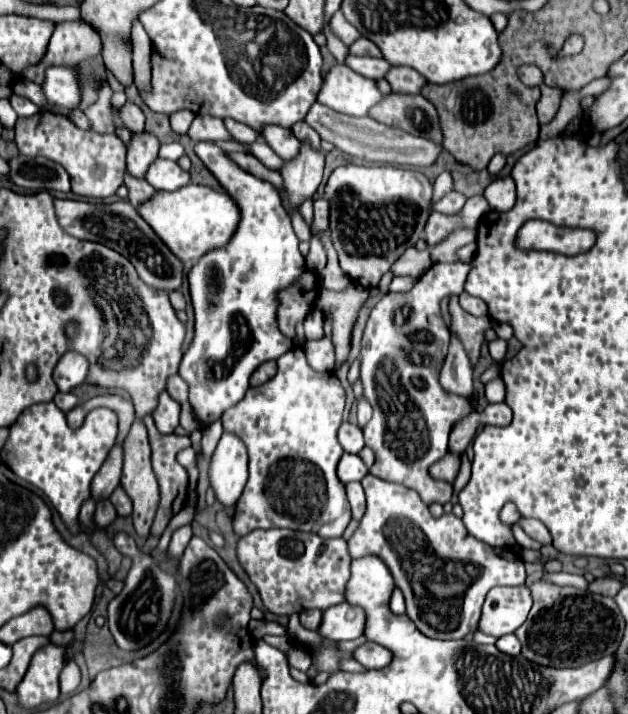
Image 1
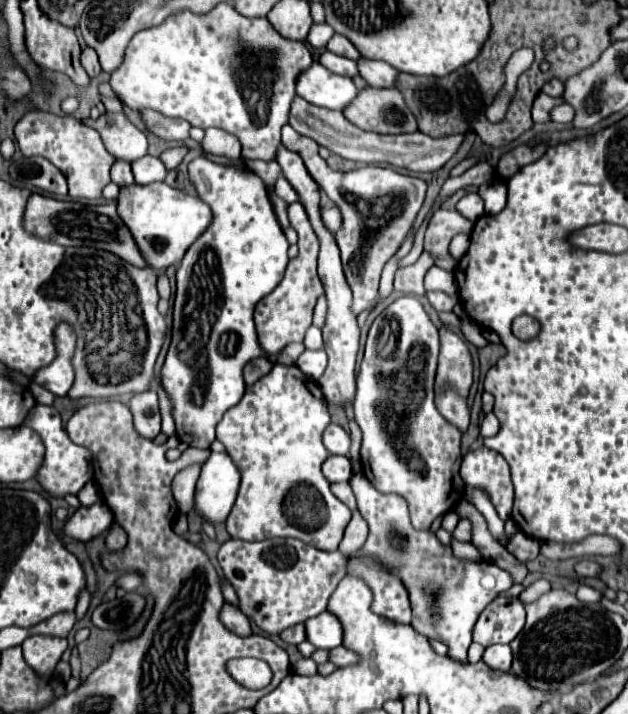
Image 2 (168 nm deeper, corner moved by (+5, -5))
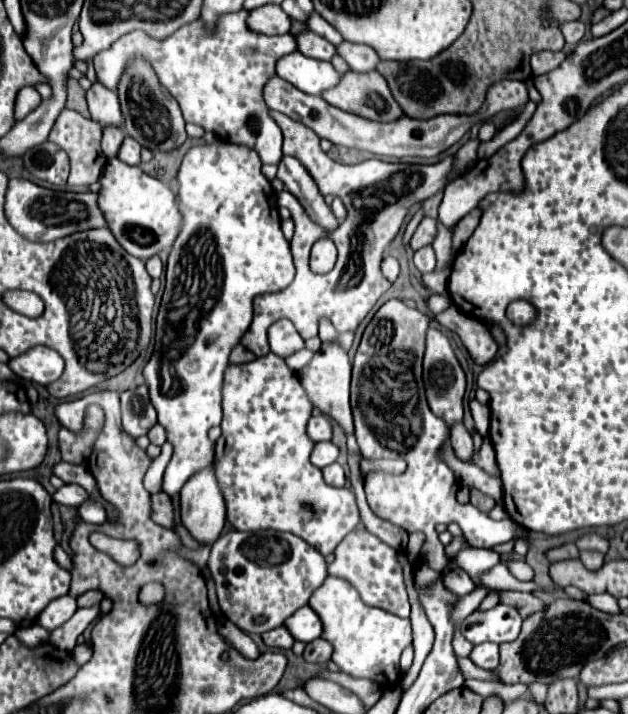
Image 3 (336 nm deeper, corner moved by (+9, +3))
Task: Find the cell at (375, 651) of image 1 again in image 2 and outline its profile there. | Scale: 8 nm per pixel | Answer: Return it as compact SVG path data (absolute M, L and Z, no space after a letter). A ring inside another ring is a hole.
M339 646L339 648L333 648L329 650L329 662L333 662L335 666L349 666L349 664L355 664L359 658L355 656L355 652Z

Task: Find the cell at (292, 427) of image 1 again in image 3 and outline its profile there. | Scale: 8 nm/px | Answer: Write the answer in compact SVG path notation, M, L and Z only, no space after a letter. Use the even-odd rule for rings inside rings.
M267 354L249 364L231 364L225 372L223 386L223 434L215 446L215 464L219 486L223 488L227 504L227 520L241 532L247 530L279 530L291 532L313 548L319 548L323 556L333 554L337 544L361 522L355 504L355 494L349 488L335 488L325 484L319 468L311 464L311 452L315 442L307 434L307 422L313 412L313 402L307 398L305 388L299 384L299 376L287 368L285 360Z

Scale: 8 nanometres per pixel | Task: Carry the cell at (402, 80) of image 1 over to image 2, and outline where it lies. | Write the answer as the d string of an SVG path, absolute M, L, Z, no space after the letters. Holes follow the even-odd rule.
M361 56L357 60L357 64L359 64L359 76L369 86L375 86L375 88L391 88L399 74L393 66L389 66L387 62L381 62L381 60L369 60L369 58Z

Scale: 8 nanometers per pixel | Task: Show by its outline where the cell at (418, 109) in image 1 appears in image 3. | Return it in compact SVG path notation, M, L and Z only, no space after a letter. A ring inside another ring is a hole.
M347 72L347 74L343 74L341 82L335 88L323 92L323 100L331 102L335 108L343 108L345 112L351 112L355 116L375 120L375 122L393 122L403 116L403 110L395 102L395 98L387 86L387 80L379 72L367 72L367 74Z

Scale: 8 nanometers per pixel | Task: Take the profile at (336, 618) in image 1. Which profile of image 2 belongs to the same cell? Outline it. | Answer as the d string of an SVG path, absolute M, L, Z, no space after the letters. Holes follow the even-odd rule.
M329 612L305 620L305 632L307 632L307 642L311 642L315 648L331 650L341 646L343 642L343 628L339 620Z

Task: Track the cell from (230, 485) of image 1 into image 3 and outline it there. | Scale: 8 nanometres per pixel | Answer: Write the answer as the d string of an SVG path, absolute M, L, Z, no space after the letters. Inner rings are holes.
M215 464L191 476L181 490L181 522L201 544L213 544L225 524L225 498L215 476Z

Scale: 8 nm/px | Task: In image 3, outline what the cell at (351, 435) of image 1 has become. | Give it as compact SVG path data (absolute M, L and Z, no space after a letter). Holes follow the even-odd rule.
M315 414L309 424L307 424L307 434L311 436L311 440L315 442L323 442L323 440L331 440L333 430L331 430L331 422L325 414Z

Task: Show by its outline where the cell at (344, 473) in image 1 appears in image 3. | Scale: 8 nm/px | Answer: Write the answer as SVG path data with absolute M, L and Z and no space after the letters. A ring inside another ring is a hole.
M317 442L315 452L311 454L311 462L317 468L325 468L325 466L333 464L337 460L337 456L339 456L339 448L333 442Z

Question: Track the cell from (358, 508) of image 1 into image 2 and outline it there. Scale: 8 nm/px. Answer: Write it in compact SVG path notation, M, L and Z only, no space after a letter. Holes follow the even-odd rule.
M337 482L337 484L331 484L331 492L341 500L345 502L351 510L357 508L357 502L355 502L355 494L351 492L351 486L349 482Z

